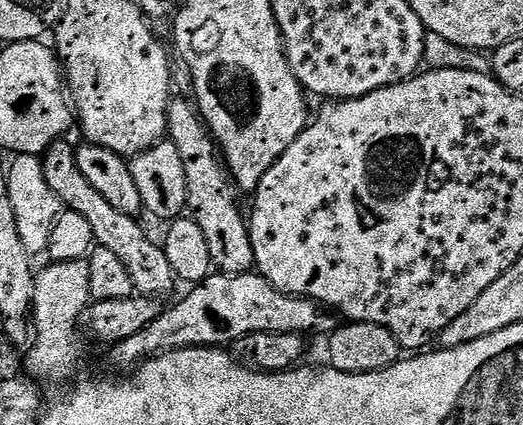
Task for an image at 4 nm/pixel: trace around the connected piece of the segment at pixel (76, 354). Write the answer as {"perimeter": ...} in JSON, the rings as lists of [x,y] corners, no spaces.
{"perimeter":[[[82,260],[77,262],[51,261],[48,266],[50,267],[48,267],[47,270],[39,269],[34,280],[34,308],[32,311],[32,321],[34,323],[34,345],[30,347],[28,353],[25,355],[25,358],[27,357],[25,373],[35,380],[41,380],[43,383],[45,383],[44,381],[66,382],[73,376],[74,369],[77,368],[78,361],[82,358],[82,338],[78,335],[78,322],[80,326],[80,323],[83,321],[84,315],[92,301],[90,289],[88,288],[88,268],[86,267],[86,262]]]}

